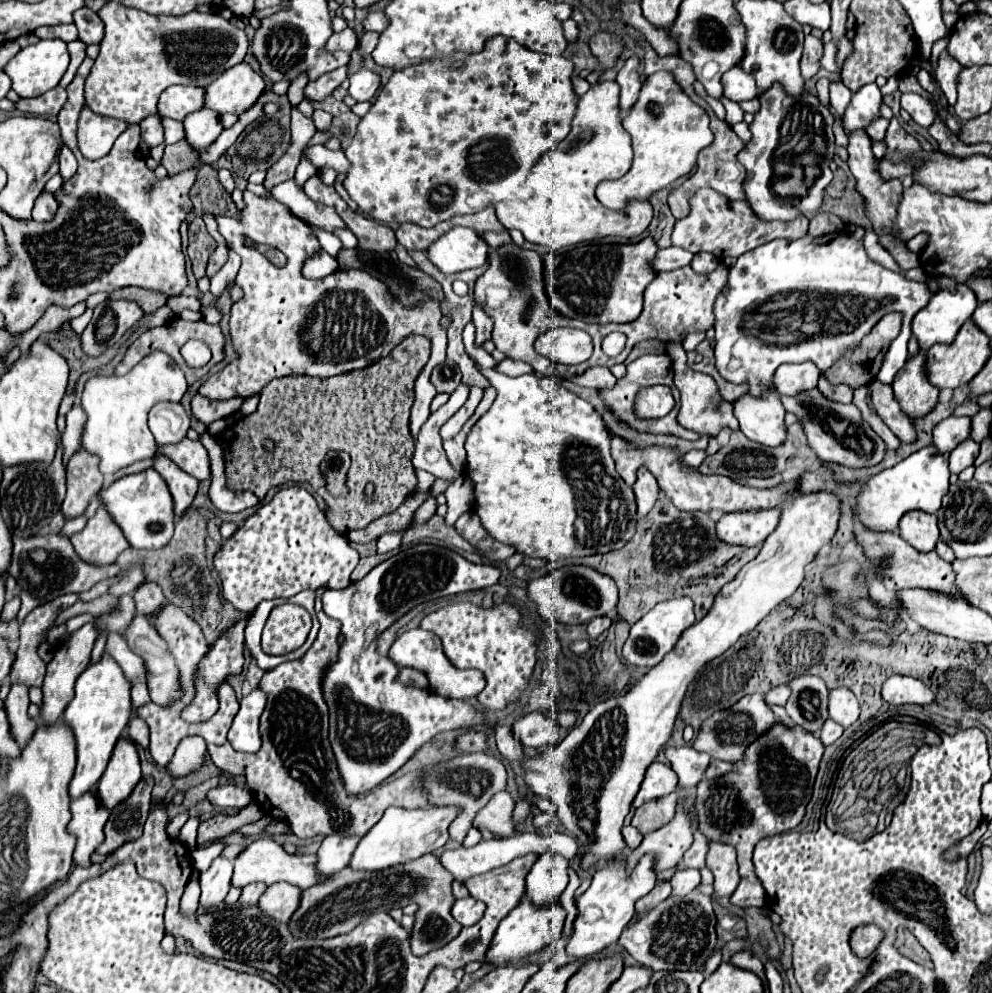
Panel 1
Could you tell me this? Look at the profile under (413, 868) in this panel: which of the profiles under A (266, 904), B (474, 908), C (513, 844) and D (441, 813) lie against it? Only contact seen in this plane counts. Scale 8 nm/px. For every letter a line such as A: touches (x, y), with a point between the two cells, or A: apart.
A: touches (297, 908)
B: touches (453, 916)
C: touches (445, 867)
D: touches (390, 866)

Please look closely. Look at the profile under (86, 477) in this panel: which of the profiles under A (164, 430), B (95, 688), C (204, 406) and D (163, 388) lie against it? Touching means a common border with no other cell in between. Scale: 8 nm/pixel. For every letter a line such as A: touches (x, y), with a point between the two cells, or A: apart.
A: apart
B: apart
C: apart
D: touches (96, 456)

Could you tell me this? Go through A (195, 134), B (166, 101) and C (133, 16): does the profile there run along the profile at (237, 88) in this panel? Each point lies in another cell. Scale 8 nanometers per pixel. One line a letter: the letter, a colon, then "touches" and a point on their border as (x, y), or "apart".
A: touches (212, 110)
B: touches (204, 97)
C: touches (223, 71)

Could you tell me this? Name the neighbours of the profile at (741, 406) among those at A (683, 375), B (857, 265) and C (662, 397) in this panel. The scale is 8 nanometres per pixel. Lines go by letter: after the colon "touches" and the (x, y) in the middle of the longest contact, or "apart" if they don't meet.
A: touches (735, 416)
B: touches (759, 397)
C: apart

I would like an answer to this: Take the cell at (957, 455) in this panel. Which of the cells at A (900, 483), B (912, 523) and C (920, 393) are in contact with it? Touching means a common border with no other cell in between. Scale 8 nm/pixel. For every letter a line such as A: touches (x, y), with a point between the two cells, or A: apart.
A: touches (948, 465)
B: apart
C: apart

